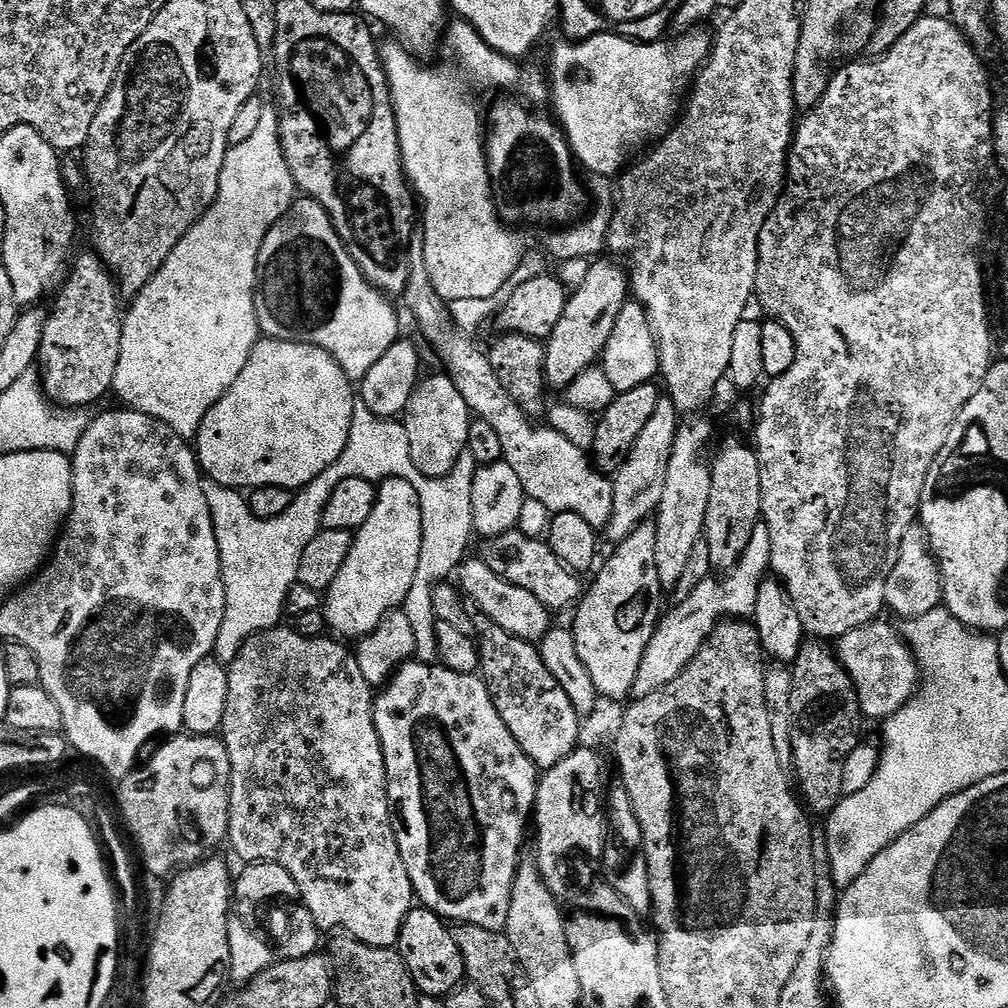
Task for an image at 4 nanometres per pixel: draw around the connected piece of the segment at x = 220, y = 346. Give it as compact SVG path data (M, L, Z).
M265 107L254 134L250 134L250 138L246 138L246 142L233 144L229 147L222 166L222 174L220 175L220 189L216 195L216 201L209 206L208 213L180 239L178 246L174 246L170 258L166 258L166 262L154 274L154 278L150 278L150 282L146 282L143 290L129 303L132 304L129 308L127 305L126 315L122 320L124 329L122 330L122 342L120 343L120 353L118 354L118 366L116 367L112 386L115 395L120 395L128 403L125 405L131 411L153 416L153 418L160 420L166 426L170 426L170 430L174 430L178 435L185 438L195 438L200 433L200 427L206 418L206 414L228 393L230 386L234 386L234 382L238 378L238 374L242 374L242 370L246 366L257 340L261 339L260 323L256 317L256 307L254 306L254 298L256 297L256 259L266 234L288 213L288 209L292 207L297 196L298 189L290 172L290 166L286 166L286 158L280 145L280 117L275 107Z

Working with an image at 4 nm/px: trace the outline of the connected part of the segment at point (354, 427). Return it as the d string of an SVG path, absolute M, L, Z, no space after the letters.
M354 399L354 410L350 422L350 434L346 442L346 450L338 454L338 458L318 478L314 478L305 488L299 489L293 495L288 509L282 514L269 520L261 520L252 513L249 501L243 491L227 488L210 479L204 480L204 493L206 494L206 506L210 510L210 518L214 526L214 538L218 542L218 554L220 555L220 569L222 570L222 582L226 594L226 606L222 614L222 626L218 626L218 638L214 649L215 659L227 666L234 662L234 658L240 653L242 646L252 636L259 632L265 632L268 628L277 627L281 623L280 615L285 615L285 604L288 592L298 583L298 562L302 562L302 553L306 546L314 542L314 538L322 531L323 514L334 490L346 478L360 478L371 482L381 482L390 478L402 478L414 486L421 500L422 516L422 548L421 557L418 558L418 570L414 576L414 582L410 587L402 605L402 611L410 620L411 629L414 630L414 646L416 647L415 659L422 664L435 664L436 655L436 615L434 614L434 590L437 584L447 581L448 575L455 573L466 559L464 551L468 543L474 537L474 514L472 513L472 489L468 487L468 480L474 482L476 460L468 460L468 451L465 450L458 458L455 466L456 476L427 477L419 472L417 466L411 461L410 443L403 423L396 418L375 416L362 399Z

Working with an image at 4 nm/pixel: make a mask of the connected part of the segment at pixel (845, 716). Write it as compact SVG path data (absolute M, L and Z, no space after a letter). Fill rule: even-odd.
M804 642L790 667L794 780L800 783L798 792L803 803L809 809L812 807L816 812L828 814L844 796L842 768L861 739L862 713L856 687L852 685L848 671L841 666L837 653L824 642Z

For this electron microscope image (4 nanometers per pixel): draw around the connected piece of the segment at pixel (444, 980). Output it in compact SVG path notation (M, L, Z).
M416 906L408 913L400 931L398 951L416 983L417 993L444 998L461 987L465 979L464 959L458 950L453 929L428 908Z

